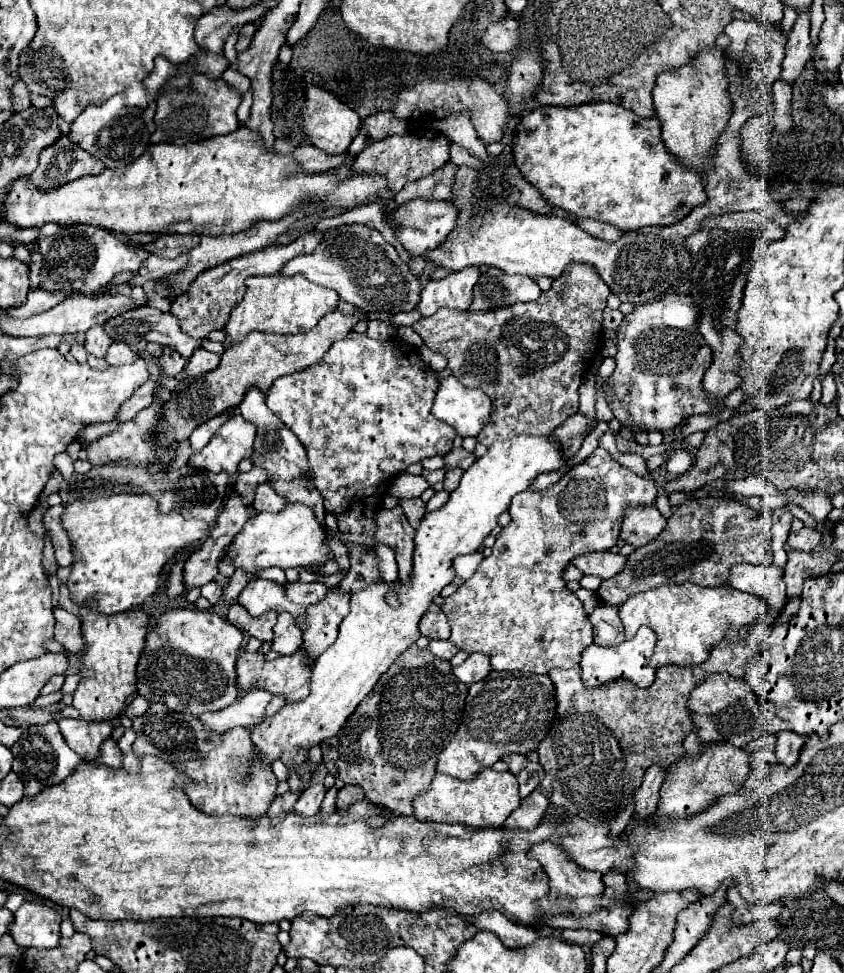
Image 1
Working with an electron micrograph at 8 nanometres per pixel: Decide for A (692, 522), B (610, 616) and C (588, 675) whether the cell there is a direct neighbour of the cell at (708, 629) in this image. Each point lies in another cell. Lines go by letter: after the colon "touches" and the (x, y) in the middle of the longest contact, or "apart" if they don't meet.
A: touches (673, 583)
B: touches (622, 622)
C: touches (655, 642)

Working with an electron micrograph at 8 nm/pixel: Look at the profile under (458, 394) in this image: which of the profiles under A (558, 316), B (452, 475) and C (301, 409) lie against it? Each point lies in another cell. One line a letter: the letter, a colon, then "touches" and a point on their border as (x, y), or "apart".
A: touches (479, 390)
B: apart
C: touches (437, 417)

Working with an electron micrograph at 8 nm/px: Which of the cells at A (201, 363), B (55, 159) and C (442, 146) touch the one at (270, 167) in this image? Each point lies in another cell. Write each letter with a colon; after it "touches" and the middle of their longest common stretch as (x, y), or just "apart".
A: apart
B: touches (63, 185)
C: touches (378, 175)

